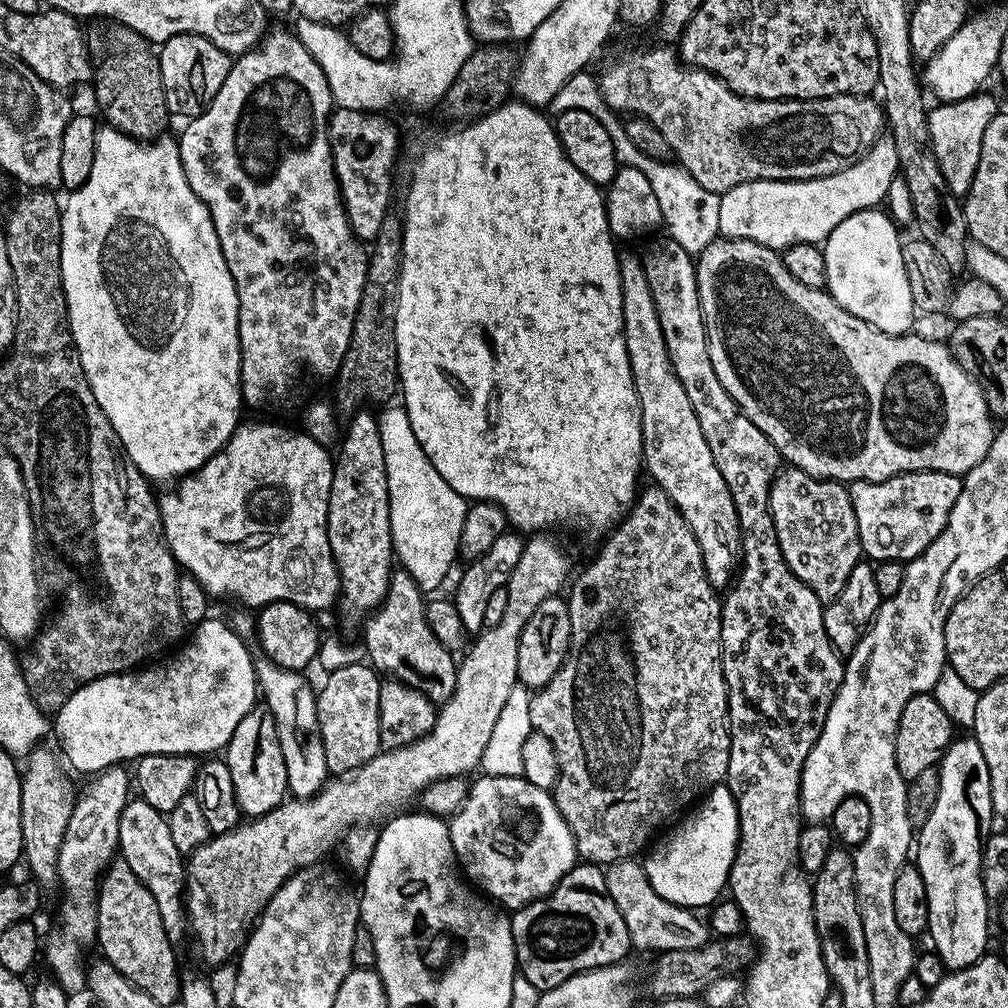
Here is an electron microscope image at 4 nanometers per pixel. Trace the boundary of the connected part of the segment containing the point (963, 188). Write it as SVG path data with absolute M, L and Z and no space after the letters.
M975 94L960 101L937 103L936 109L933 107L928 112L929 141L932 152L936 155L938 166L950 190L959 198L968 195L970 186L974 182L974 170L978 170L982 150L982 134L986 126L990 126L998 111L995 98L982 95Z

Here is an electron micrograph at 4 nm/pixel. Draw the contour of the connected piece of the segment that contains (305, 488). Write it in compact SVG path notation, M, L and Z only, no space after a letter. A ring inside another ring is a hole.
M247 422L237 424L231 438L224 443L223 448L215 456L211 456L198 471L183 477L175 485L177 488L173 492L159 497L160 527L164 542L171 550L177 565L187 575L193 576L209 597L228 595L230 599L240 603L237 605L247 606L252 610L259 610L276 600L285 600L300 608L307 608L313 614L319 614L323 608L328 608L331 604L333 607L337 603L340 594L340 575L328 541L328 499L334 460L330 452L328 456L329 449L325 445L319 444L314 437L299 427L296 428L287 428L284 424L247 424Z

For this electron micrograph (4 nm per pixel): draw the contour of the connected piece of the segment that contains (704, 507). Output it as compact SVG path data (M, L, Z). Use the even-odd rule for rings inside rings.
M628 252L620 256L620 285L626 354L630 358L630 374L634 378L634 390L638 394L640 403L640 421L644 439L643 467L647 475L649 472L656 479L653 480L655 487L666 490L666 494L670 494L682 518L686 518L686 526L690 526L702 550L702 562L708 581L717 590L727 589L737 575L738 557L741 555L742 533L734 498L726 486L726 478L722 478L722 470L718 470L714 462L714 454L706 442L706 434L702 434L702 426L698 426L698 414L694 414L694 406L690 406L686 386L678 382L678 374L674 374L672 369L670 354L666 350L666 338L662 334L662 322L658 322L658 310L654 306L654 294L650 294L650 282L646 282L646 272L637 253Z

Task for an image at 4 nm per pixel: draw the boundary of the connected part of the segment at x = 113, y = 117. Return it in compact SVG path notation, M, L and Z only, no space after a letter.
M109 23L101 32L91 33L90 55L94 61L94 85L96 84L96 104L104 111L107 127L116 128L122 134L133 136L136 140L156 139L165 131L170 119L166 90L162 86L162 70L159 55L146 38L142 38L125 24Z

